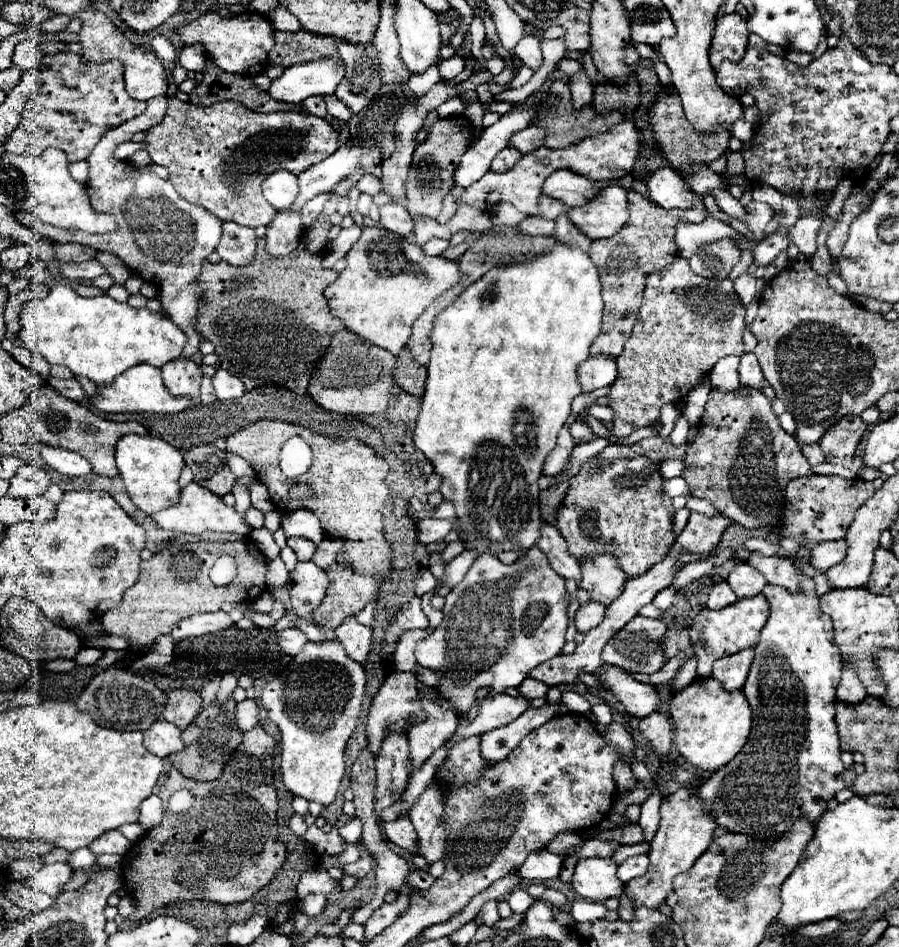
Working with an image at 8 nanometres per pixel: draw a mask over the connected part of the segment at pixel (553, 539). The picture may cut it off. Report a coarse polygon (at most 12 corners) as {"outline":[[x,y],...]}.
{"outline":[[542,524],[538,546],[560,576],[578,582],[580,562],[550,524]]}

